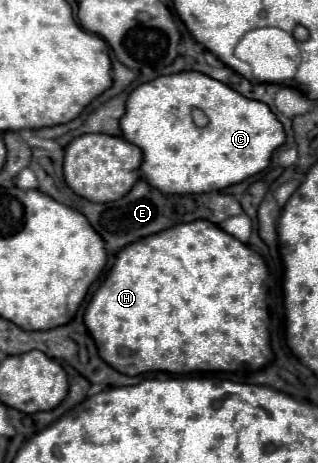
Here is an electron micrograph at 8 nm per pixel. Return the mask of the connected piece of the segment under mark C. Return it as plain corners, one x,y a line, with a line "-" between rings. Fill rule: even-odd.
197,71
163,75
137,87
127,99
127,111
121,117
121,131
129,143
137,145
143,151
141,175
147,179
147,183
171,195
207,193
235,185
263,171
269,165
273,151
285,143
283,125
265,103
249,101
221,81
215,81
-
193,107
201,109
209,117
209,123
201,129
195,127
191,119

